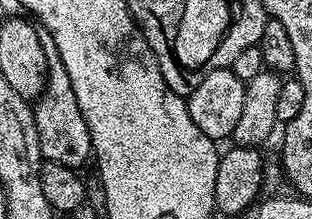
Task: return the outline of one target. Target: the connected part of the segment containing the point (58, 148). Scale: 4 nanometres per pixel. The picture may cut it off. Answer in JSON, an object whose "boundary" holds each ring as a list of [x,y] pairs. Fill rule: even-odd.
{"boundary":[[[40,29],[39,35],[41,48],[45,48],[47,69],[47,83],[33,102],[39,147],[46,161],[65,164],[70,170],[78,171],[79,166],[90,163],[93,158],[89,124],[85,124],[85,116],[81,116],[81,108],[77,108],[77,95],[73,93],[73,83],[69,81],[69,72],[65,72],[65,64],[61,64],[61,56],[57,52],[57,44],[53,44],[53,36],[49,36],[45,29]]]}

